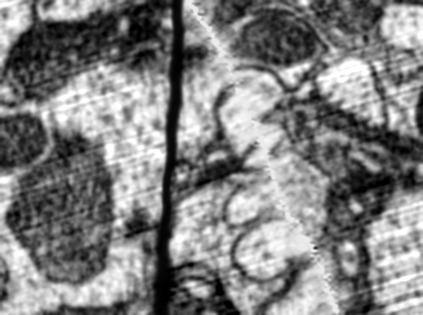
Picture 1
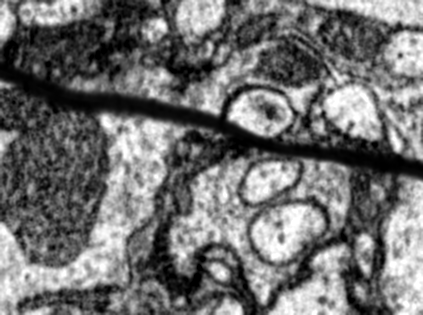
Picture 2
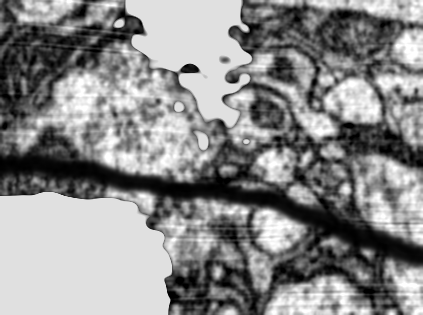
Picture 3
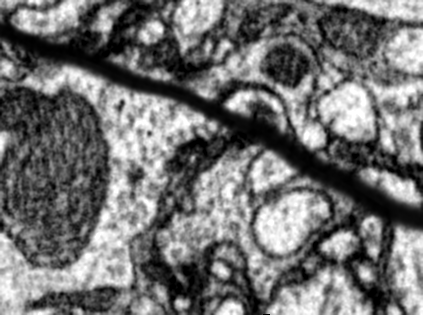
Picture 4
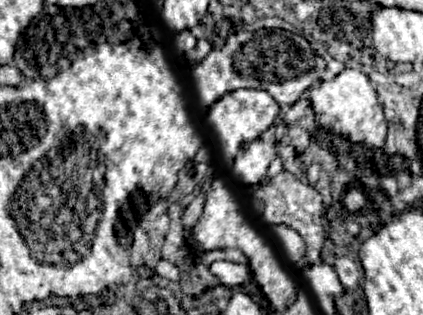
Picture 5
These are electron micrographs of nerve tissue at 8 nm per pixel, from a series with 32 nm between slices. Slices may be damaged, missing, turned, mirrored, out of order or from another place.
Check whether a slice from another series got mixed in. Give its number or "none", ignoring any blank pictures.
none

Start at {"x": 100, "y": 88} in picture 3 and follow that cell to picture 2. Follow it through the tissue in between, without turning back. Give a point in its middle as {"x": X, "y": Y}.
{"x": 63, "y": 162}

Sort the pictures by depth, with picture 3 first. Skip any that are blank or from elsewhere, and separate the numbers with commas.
3, 4, 2, 1, 5

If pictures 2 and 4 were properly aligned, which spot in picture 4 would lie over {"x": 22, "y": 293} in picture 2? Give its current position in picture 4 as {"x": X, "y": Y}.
{"x": 24, "y": 292}

